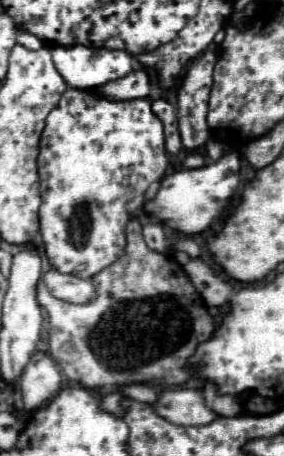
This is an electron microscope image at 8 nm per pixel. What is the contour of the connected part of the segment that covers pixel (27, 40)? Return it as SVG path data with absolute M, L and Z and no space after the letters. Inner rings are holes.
M19 30L19 34L17 34L17 42L19 42L21 46L29 48L29 50L39 50L39 48L43 46L43 42L37 40L37 36L33 36L33 34L25 32L25 30Z

